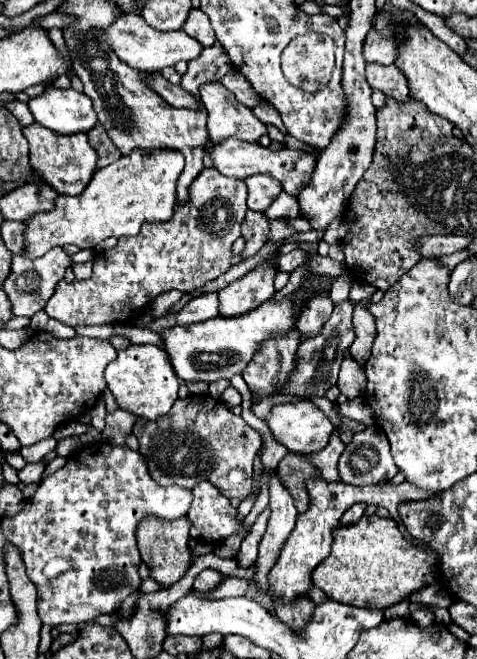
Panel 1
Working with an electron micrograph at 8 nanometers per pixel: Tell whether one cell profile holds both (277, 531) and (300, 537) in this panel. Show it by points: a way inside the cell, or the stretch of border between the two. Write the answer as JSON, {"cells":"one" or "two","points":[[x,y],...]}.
{"cells":"two","points":[[268,592],[269,572],[279,557],[284,543],[286,543],[290,533],[292,533],[293,528],[296,526],[296,519],[299,514]]}

